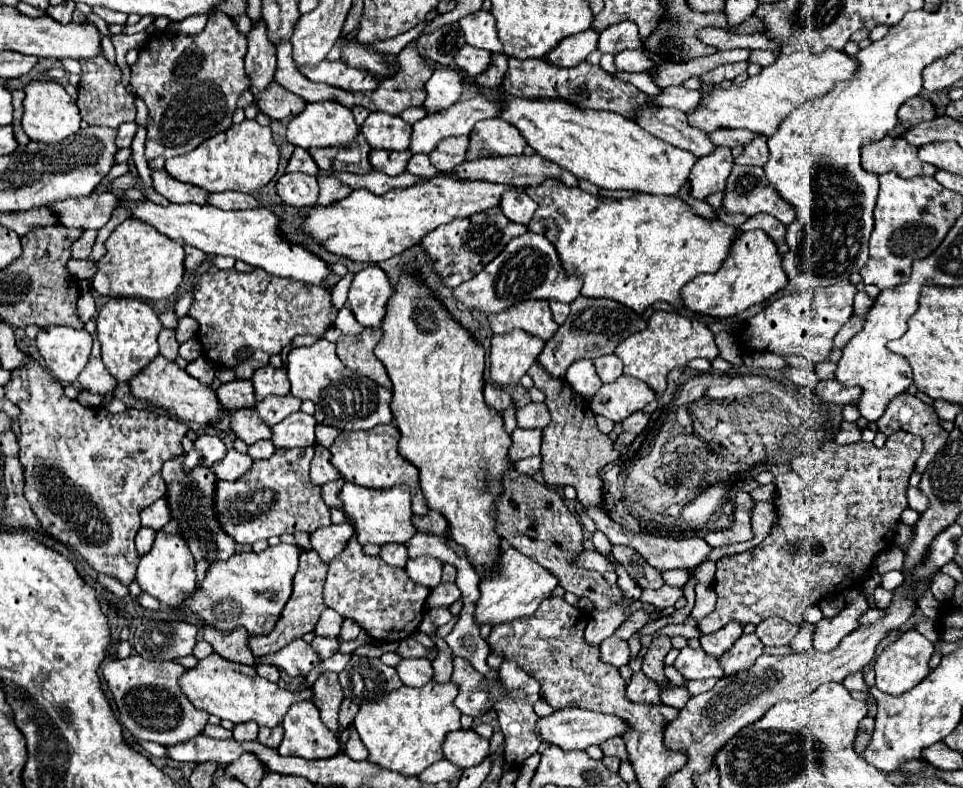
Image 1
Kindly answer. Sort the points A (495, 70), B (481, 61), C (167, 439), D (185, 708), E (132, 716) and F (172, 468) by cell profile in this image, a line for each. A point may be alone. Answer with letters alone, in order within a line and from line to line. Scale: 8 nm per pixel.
A
B
C
D E
F

